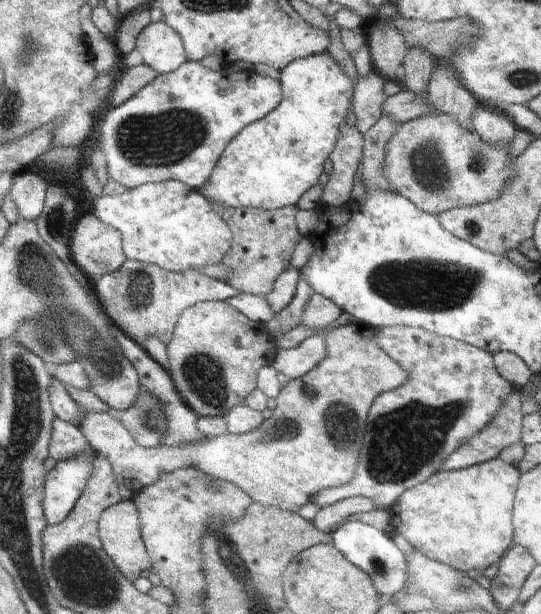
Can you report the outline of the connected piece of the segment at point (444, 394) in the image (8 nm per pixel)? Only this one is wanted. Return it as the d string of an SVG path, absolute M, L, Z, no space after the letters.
M397 325L372 330L377 345L385 350L393 361L405 368L408 376L402 386L380 393L375 398L375 403L371 404L354 478L345 485L319 490L310 496L310 503L322 508L355 496L373 500L377 508L387 509L395 505L401 493L405 493L407 489L423 483L434 473L439 472L443 462L461 447L463 442L472 438L477 432L483 431L515 389L499 375L492 354L484 349L461 340L441 337L421 328Z

